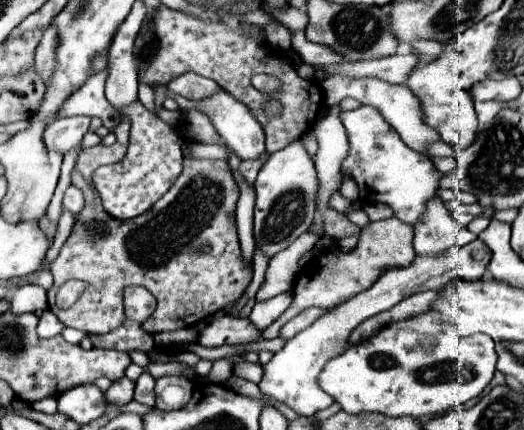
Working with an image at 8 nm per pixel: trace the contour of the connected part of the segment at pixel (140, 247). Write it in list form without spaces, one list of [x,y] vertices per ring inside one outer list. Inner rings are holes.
[[[122,118],[122,122],[114,128],[116,144],[84,148],[78,154],[76,166],[72,170],[72,184],[82,190],[86,204],[84,204],[84,210],[80,210],[80,214],[76,216],[72,232],[70,232],[68,240],[64,242],[58,258],[50,264],[52,276],[54,276],[54,286],[52,286],[52,290],[48,290],[50,310],[60,318],[60,322],[64,326],[78,328],[86,334],[106,334],[124,322],[122,290],[128,284],[144,286],[156,296],[156,300],[158,300],[156,312],[144,322],[144,330],[150,334],[160,334],[160,332],[172,332],[172,330],[194,326],[196,322],[212,316],[214,312],[224,310],[226,306],[234,304],[248,288],[248,284],[252,280],[252,272],[254,272],[252,266],[246,266],[246,262],[242,258],[242,248],[240,248],[236,218],[234,218],[236,202],[240,198],[240,188],[232,176],[228,162],[184,158],[184,170],[178,176],[178,180],[164,194],[164,198],[160,198],[142,216],[138,216],[134,220],[116,220],[110,214],[106,214],[106,210],[102,208],[102,202],[100,202],[100,194],[92,186],[90,174],[98,166],[116,164],[126,156],[128,134],[130,134],[128,130],[130,130],[130,124],[126,118]],[[74,278],[88,282],[90,290],[86,290],[72,308],[62,310],[54,302],[56,292],[64,282],[74,280]]]

